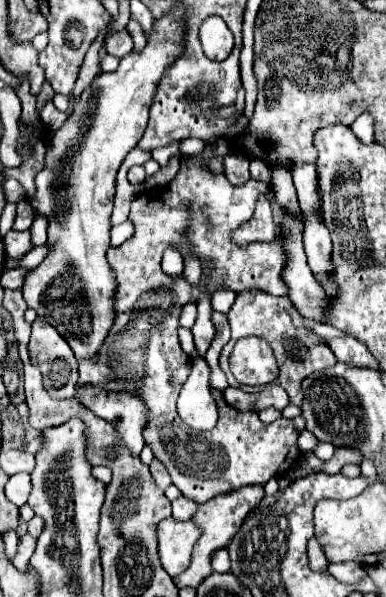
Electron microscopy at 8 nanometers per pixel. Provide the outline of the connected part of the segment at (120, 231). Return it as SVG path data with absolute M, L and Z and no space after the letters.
M125 221L123 225L115 225L111 231L111 245L121 245L129 239L129 235L133 235L133 223Z

